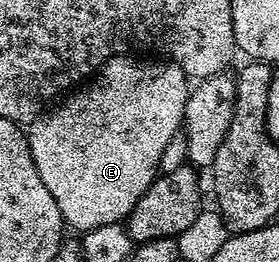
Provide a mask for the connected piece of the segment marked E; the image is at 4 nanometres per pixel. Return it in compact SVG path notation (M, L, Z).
M134 54L114 55L109 62L104 63L95 72L90 81L84 82L78 89L72 90L62 100L64 103L60 107L52 106L50 109L44 110L43 114L38 115L26 128L25 134L33 157L33 165L37 165L37 173L41 173L41 181L45 181L45 189L49 189L49 193L53 193L53 201L57 201L57 209L61 209L64 224L68 228L76 227L76 232L82 233L89 229L97 229L97 225L123 223L137 205L137 201L141 201L141 197L149 189L151 182L160 174L161 152L164 151L165 145L169 145L169 141L173 141L173 137L183 126L183 114L189 94L189 76L176 63L170 61L146 63L143 59L146 58L136 57Z

